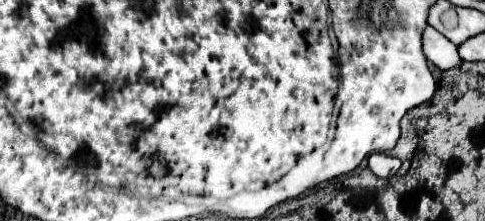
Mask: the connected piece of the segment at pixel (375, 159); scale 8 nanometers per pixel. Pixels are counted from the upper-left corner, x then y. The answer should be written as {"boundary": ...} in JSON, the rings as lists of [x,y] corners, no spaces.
{"boundary":[[[372,154],[368,160],[368,168],[380,178],[394,176],[400,170],[400,164],[402,162],[398,158],[392,158],[388,154]]]}

